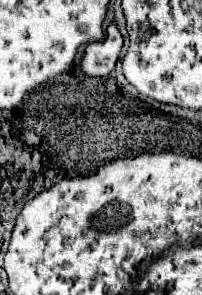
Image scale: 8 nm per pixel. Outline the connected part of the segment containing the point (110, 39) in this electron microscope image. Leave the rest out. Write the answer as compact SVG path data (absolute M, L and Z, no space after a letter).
M112 23L106 29L106 39L86 45L84 57L80 61L82 73L86 77L106 79L106 75L110 75L110 71L114 69L114 65L118 61L120 49L122 49L122 35L116 29L116 25Z

